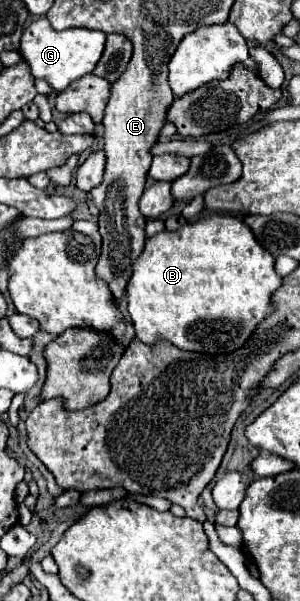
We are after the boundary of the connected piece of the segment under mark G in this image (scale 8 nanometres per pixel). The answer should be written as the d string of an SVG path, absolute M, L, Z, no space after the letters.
M40 17L24 29L20 39L20 55L32 67L34 77L46 79L56 91L62 91L72 81L80 79L82 75L90 73L96 67L96 61L100 59L100 53L104 51L104 43L106 43L106 35L100 31L82 29L82 27L54 31L48 19Z

